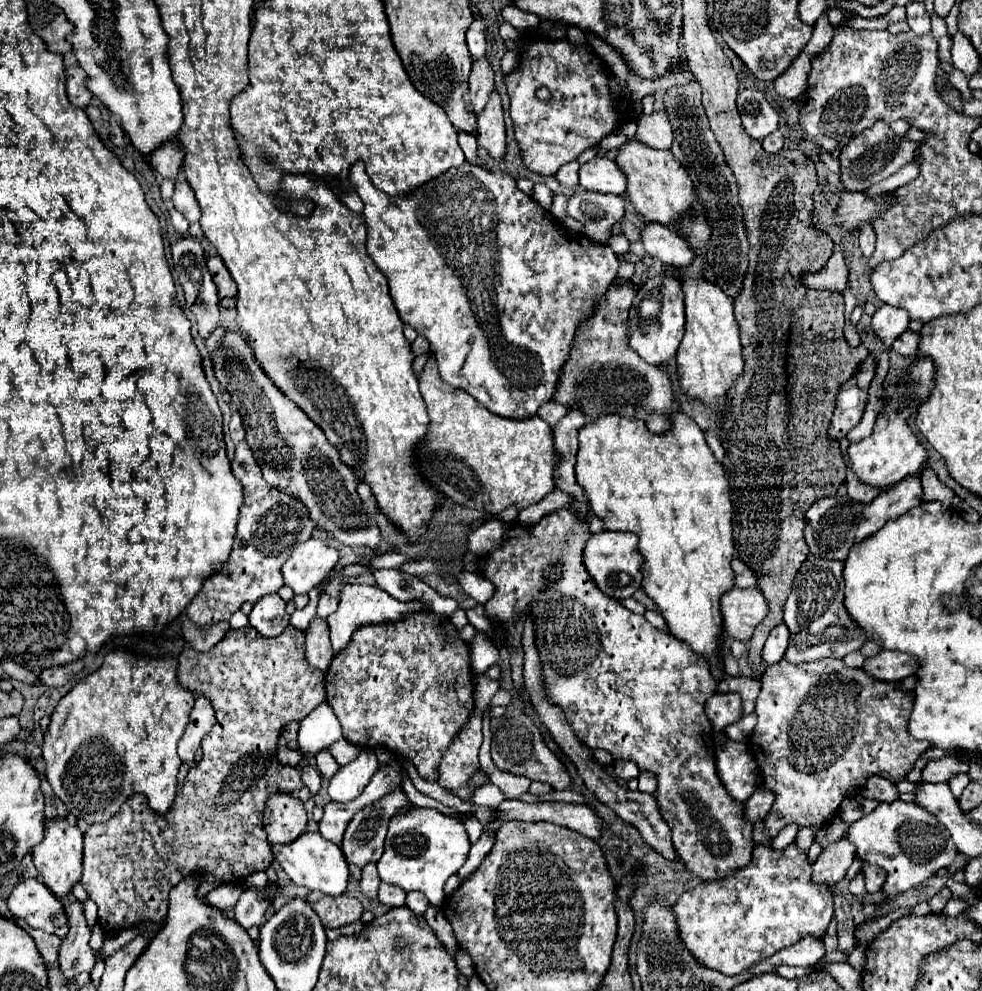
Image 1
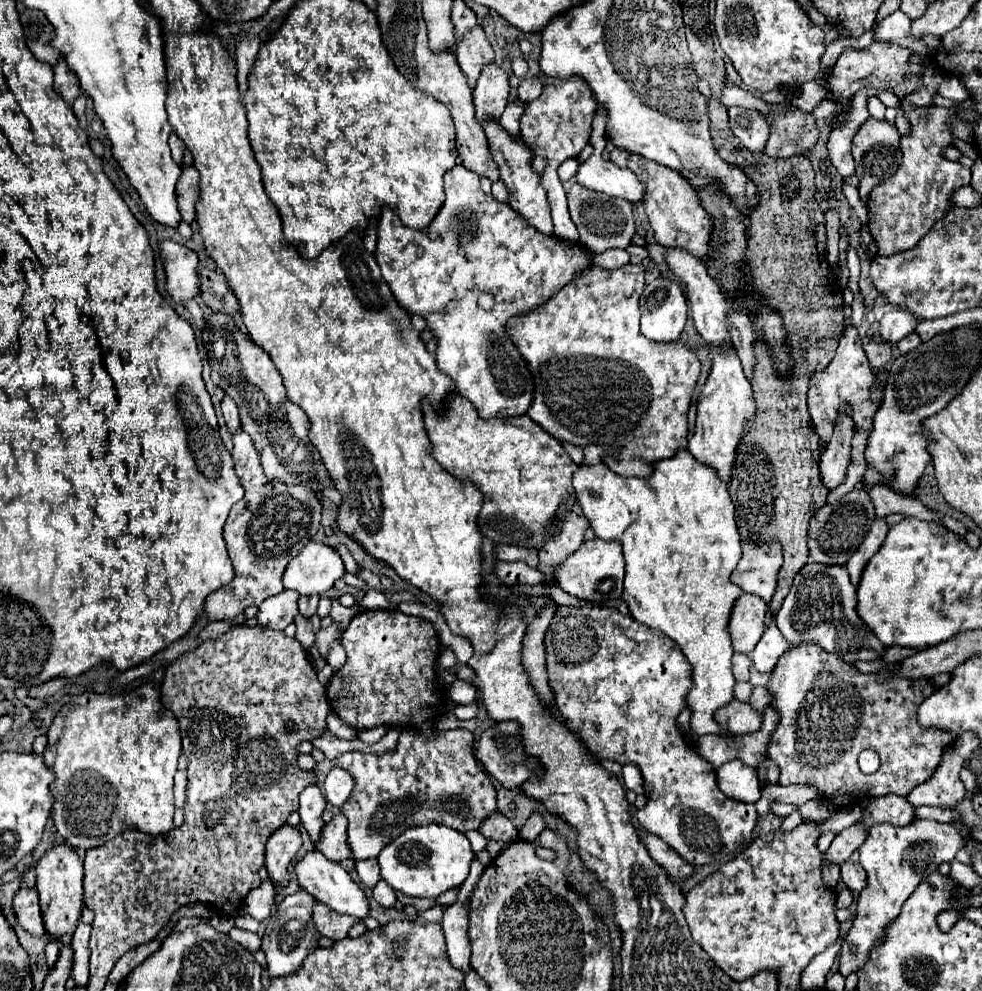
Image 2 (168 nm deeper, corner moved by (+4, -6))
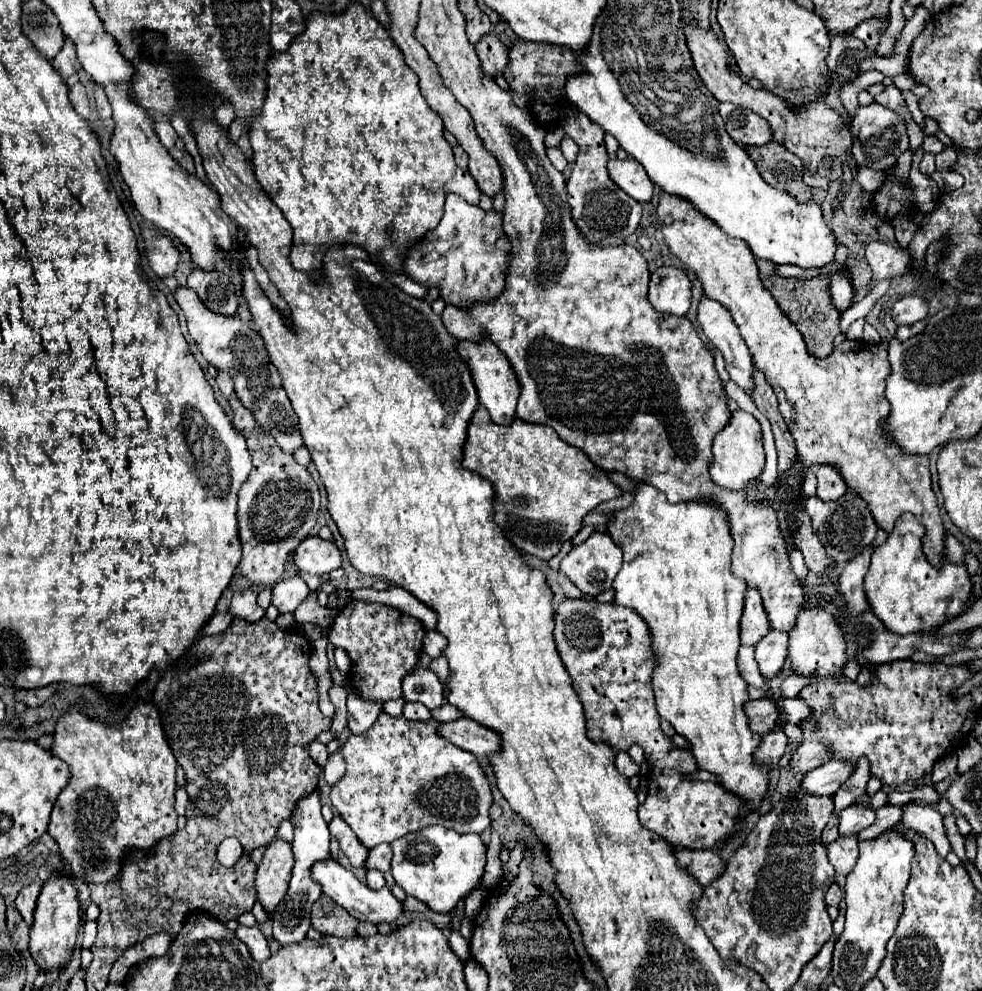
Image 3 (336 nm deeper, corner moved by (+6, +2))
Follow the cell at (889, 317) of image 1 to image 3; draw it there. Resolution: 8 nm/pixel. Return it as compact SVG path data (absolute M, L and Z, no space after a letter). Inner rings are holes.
M907 295L903 299L899 299L893 305L893 321L897 325L907 325L907 323L917 323L921 319L927 317L929 313L929 303L923 297L917 295Z

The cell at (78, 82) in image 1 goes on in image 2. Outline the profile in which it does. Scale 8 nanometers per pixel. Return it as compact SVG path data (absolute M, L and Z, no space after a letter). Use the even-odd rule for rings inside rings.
M63 57L55 65L55 85L53 87L65 99L65 103L69 103L69 105L81 95L81 89L77 85L77 77L67 69L67 63L65 63Z

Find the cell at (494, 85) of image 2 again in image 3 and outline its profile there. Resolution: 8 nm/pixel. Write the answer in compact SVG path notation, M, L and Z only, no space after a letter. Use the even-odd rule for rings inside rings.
M489 33L487 37L483 37L479 45L475 45L475 49L477 49L477 55L481 59L485 73L489 75L503 73L503 69L509 63L509 51L495 33Z

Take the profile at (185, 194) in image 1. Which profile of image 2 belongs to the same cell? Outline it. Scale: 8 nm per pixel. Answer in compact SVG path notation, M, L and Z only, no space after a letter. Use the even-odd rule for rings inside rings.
M185 167L177 181L177 205L181 209L181 219L193 223L195 219L195 201L199 195L199 173L195 167Z

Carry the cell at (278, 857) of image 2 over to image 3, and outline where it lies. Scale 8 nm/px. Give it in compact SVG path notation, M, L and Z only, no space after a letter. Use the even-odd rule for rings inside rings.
M285 841L271 843L255 873L257 901L267 913L273 913L275 905L279 905L279 901L285 897L291 879L291 867L293 867L291 845Z

